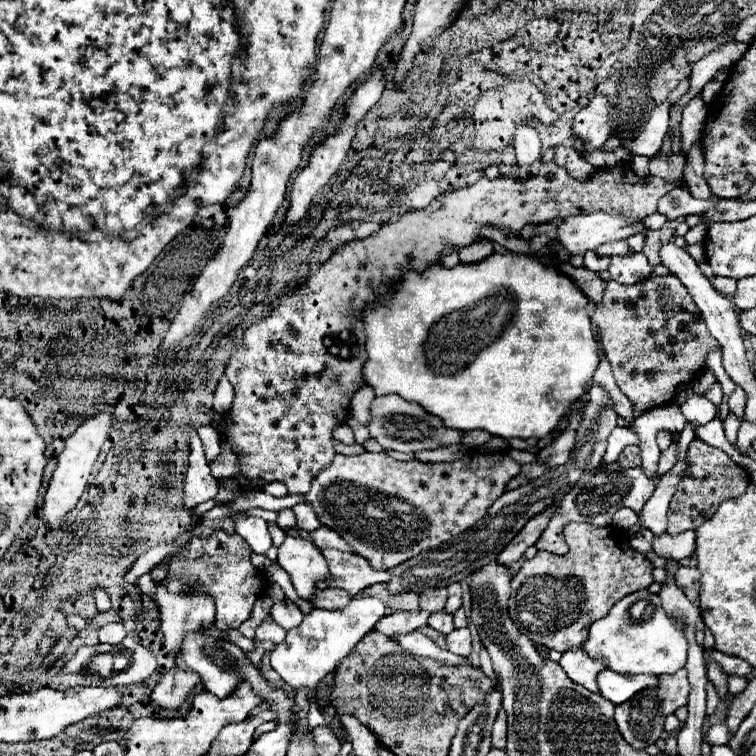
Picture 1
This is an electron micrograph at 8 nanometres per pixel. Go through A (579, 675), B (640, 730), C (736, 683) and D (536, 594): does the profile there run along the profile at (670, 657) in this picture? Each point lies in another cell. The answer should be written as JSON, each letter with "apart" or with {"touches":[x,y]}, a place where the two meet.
{"A":{"touches":[595,658]},"B":{"touches":[672,673]},"C":"apart","D":{"touches":[607,613]}}

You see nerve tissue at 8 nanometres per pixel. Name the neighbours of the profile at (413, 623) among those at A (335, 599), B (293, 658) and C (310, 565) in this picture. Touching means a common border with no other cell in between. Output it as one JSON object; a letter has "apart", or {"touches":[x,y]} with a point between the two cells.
{"A":"apart","B":{"touches":[379,620]},"C":"apart"}

